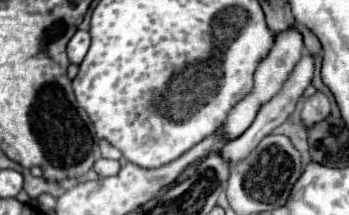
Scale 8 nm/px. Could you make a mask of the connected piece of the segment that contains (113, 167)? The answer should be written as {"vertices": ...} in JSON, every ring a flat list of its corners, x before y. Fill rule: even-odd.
{"vertices":[[98,158,96,164,94,164,94,170,98,172,98,176,106,178,106,176,112,176,112,174,118,174,120,172,120,162,106,160,106,158]]}

